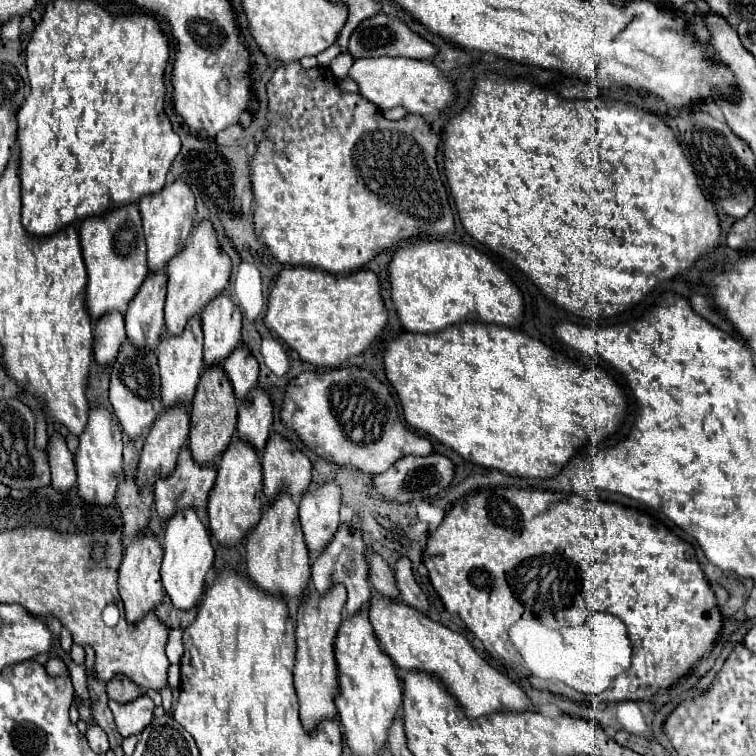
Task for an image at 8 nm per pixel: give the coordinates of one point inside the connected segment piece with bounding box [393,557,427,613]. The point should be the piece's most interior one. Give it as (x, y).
(410, 593)

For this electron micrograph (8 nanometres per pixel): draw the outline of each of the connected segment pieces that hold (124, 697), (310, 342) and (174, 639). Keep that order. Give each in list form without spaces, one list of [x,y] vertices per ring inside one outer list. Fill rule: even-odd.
[[[117,677],[111,683],[107,683],[107,697],[117,703],[129,703],[129,701],[135,701],[137,697],[141,697],[141,689],[133,683],[129,683],[129,679]]]
[[[285,267],[269,293],[263,323],[275,337],[279,337],[291,351],[295,351],[301,361],[313,367],[339,367],[347,361],[347,357],[359,355],[371,345],[371,341],[387,325],[387,311],[379,295],[379,279],[371,271],[331,275],[309,267]]]
[[[173,629],[169,632],[166,645],[166,655],[170,664],[179,664],[184,653],[182,643],[182,629]]]

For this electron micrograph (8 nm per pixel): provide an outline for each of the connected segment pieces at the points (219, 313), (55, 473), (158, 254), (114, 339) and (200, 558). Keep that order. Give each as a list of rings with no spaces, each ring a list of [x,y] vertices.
[[[227,297],[215,299],[209,311],[201,315],[201,325],[205,333],[203,361],[205,369],[225,361],[239,345],[241,339],[241,309]]]
[[[59,433],[51,437],[51,443],[47,449],[49,449],[49,465],[51,465],[51,485],[57,493],[65,495],[77,483],[73,455],[69,453],[65,439]]]
[[[181,179],[173,181],[169,187],[159,191],[157,195],[149,195],[141,199],[139,213],[143,221],[143,233],[147,243],[147,263],[151,273],[163,273],[167,269],[167,263],[181,253],[181,247],[185,247],[187,237],[193,229],[193,215],[195,215],[195,197],[187,183]]]
[[[105,315],[93,325],[95,339],[95,361],[99,367],[113,367],[121,345],[125,343],[125,321],[123,315]]]
[[[187,509],[173,515],[167,521],[165,535],[163,535],[163,551],[165,551],[165,557],[161,565],[161,581],[163,581],[165,593],[171,597],[173,605],[179,611],[197,609],[197,605],[205,595],[205,587],[207,587],[205,579],[207,579],[207,573],[213,569],[213,557],[215,557],[209,531],[205,527],[205,521],[197,515],[197,511]]]

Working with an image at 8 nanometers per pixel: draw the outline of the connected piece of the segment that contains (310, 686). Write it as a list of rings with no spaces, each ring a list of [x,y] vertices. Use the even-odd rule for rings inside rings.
[[[331,587],[327,595],[317,595],[315,591],[305,597],[305,601],[299,605],[297,611],[297,663],[295,663],[295,689],[299,697],[301,707],[301,723],[311,733],[317,725],[321,725],[325,719],[337,717],[337,691],[339,691],[339,669],[335,659],[335,639],[337,631],[343,623],[343,607],[345,607],[345,589],[343,587]]]

